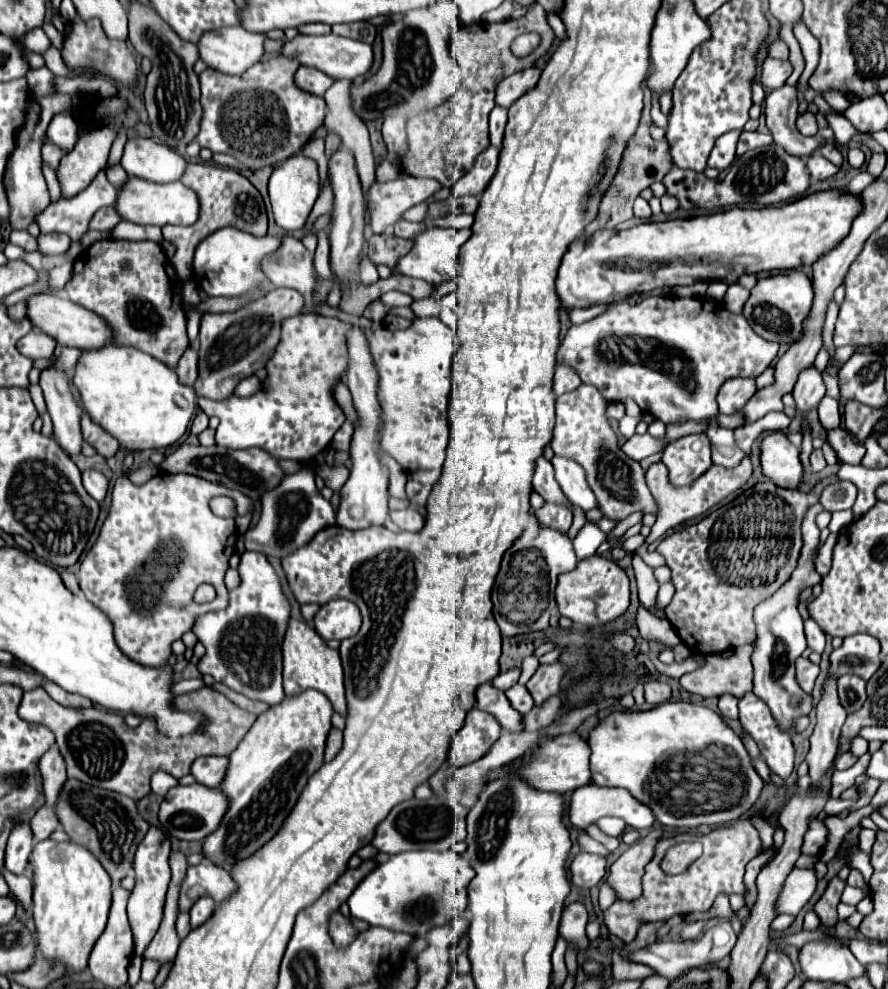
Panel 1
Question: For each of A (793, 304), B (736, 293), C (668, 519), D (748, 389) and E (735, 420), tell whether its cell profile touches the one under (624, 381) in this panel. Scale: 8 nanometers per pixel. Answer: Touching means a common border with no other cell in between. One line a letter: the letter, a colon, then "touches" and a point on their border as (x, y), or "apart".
A: touches (756, 332)
B: touches (729, 310)
C: touches (730, 467)
D: touches (722, 385)
E: touches (722, 425)

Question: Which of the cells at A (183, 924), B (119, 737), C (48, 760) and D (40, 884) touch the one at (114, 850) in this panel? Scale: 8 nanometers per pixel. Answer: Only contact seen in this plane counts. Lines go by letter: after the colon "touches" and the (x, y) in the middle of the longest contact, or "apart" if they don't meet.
A: apart
B: touches (103, 788)
C: touches (60, 793)
D: touches (95, 859)

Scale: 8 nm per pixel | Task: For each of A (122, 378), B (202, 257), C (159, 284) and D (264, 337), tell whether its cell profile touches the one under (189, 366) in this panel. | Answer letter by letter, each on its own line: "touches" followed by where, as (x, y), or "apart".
A: touches (179, 382)
B: apart
C: touches (180, 357)
D: touches (197, 365)

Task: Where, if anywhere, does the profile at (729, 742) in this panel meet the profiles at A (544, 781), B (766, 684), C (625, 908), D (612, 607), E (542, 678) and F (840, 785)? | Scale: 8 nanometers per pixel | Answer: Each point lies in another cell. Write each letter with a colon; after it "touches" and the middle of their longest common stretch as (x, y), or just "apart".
A: touches (588, 760)
B: apart
C: touches (724, 825)
D: apart
E: apart
F: apart

